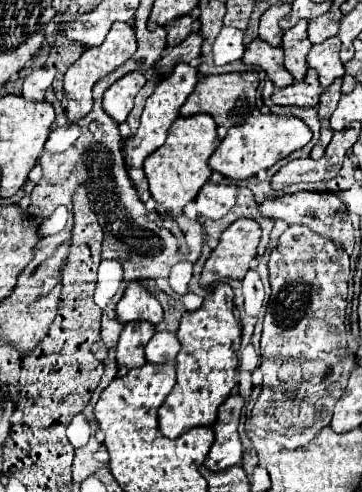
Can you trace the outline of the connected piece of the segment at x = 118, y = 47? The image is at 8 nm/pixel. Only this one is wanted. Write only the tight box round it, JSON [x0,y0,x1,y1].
[63,22,137,124]

